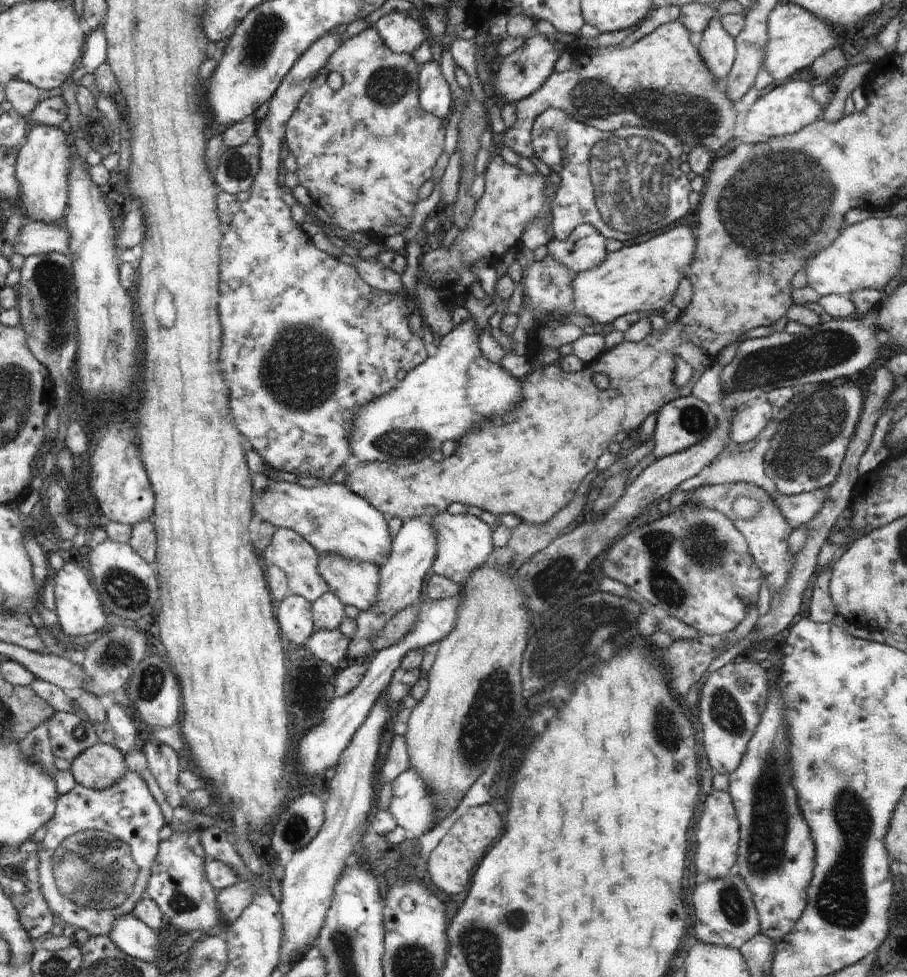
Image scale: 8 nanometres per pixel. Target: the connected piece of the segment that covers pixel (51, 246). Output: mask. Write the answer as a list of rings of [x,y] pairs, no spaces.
[[[28,220],[20,231],[15,244],[15,253],[25,257],[48,253],[60,253],[70,256],[69,232],[65,227],[65,220],[57,223]]]

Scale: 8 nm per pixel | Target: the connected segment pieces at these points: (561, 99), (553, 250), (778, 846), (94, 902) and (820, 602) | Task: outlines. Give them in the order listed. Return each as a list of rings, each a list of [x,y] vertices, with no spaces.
[[[680,21],[663,24],[632,46],[624,48],[609,46],[580,51],[574,48],[576,45],[573,45],[571,50],[573,55],[571,68],[563,73],[553,72],[536,92],[521,98],[517,102],[516,123],[502,133],[502,142],[505,146],[528,158],[542,176],[550,176],[554,171],[536,157],[531,145],[530,131],[536,117],[550,106],[561,108],[577,121],[599,131],[616,132],[622,127],[656,128],[679,137],[683,144],[688,144],[692,148],[702,146],[714,155],[720,155],[733,138],[741,142],[748,136],[749,132],[741,120],[742,116],[736,111],[734,103],[729,101],[724,82],[719,84],[715,81],[711,70],[691,43],[689,30]]]
[[[582,223],[565,240],[549,239],[547,252],[576,274],[600,266],[609,253],[606,248],[607,238],[594,226]]]
[[[769,686],[769,697],[760,724],[748,742],[747,749],[741,756],[740,766],[730,774],[728,794],[733,798],[739,822],[739,847],[737,850],[738,876],[745,882],[754,901],[760,933],[775,942],[784,938],[793,930],[794,924],[802,916],[807,903],[807,890],[813,877],[816,849],[808,823],[804,820],[797,801],[796,790],[791,783],[793,774],[789,769],[787,751],[789,735],[784,723],[783,700],[777,686],[776,690]]]
[[[128,771],[119,781],[116,781],[113,785],[107,786],[102,790],[92,790],[77,784],[72,790],[69,790],[66,794],[60,795],[56,801],[56,808],[53,817],[45,824],[46,834],[44,838],[39,842],[38,851],[38,872],[39,872],[39,887],[41,893],[44,895],[45,901],[48,903],[49,909],[54,916],[58,916],[64,924],[70,924],[74,928],[80,930],[86,930],[90,937],[106,936],[112,928],[113,922],[122,915],[130,914],[135,907],[135,904],[140,900],[147,898],[145,894],[146,883],[150,878],[152,863],[155,861],[158,849],[160,836],[158,832],[167,825],[164,821],[164,815],[162,810],[152,794],[148,785],[144,782],[144,779],[136,774],[134,771]]]
[[[828,566],[815,581],[812,598],[810,598],[810,608],[808,608],[809,619],[815,623],[830,623],[838,613],[830,596],[829,582],[832,573]]]

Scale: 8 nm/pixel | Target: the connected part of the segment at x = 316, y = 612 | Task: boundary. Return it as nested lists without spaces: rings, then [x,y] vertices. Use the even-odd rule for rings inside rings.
[[[326,592],[311,602],[314,628],[324,630],[338,629],[346,616],[346,605],[334,594]]]

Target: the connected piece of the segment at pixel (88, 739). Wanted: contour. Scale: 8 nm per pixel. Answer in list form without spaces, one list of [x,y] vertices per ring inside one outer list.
[[[56,712],[54,716],[48,720],[47,725],[49,726],[49,737],[53,755],[58,758],[64,758],[64,760],[71,761],[79,754],[82,754],[87,748],[100,742],[93,722],[90,719],[83,720],[76,713]]]

